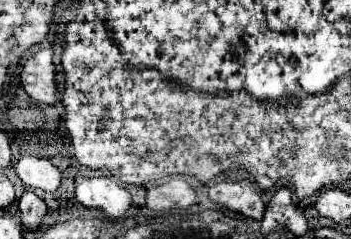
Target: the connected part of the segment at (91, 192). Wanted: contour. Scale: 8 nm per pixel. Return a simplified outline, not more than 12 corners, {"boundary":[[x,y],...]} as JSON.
{"boundary":[[112,177],[80,179],[76,199],[106,217],[132,205],[128,189]]}

